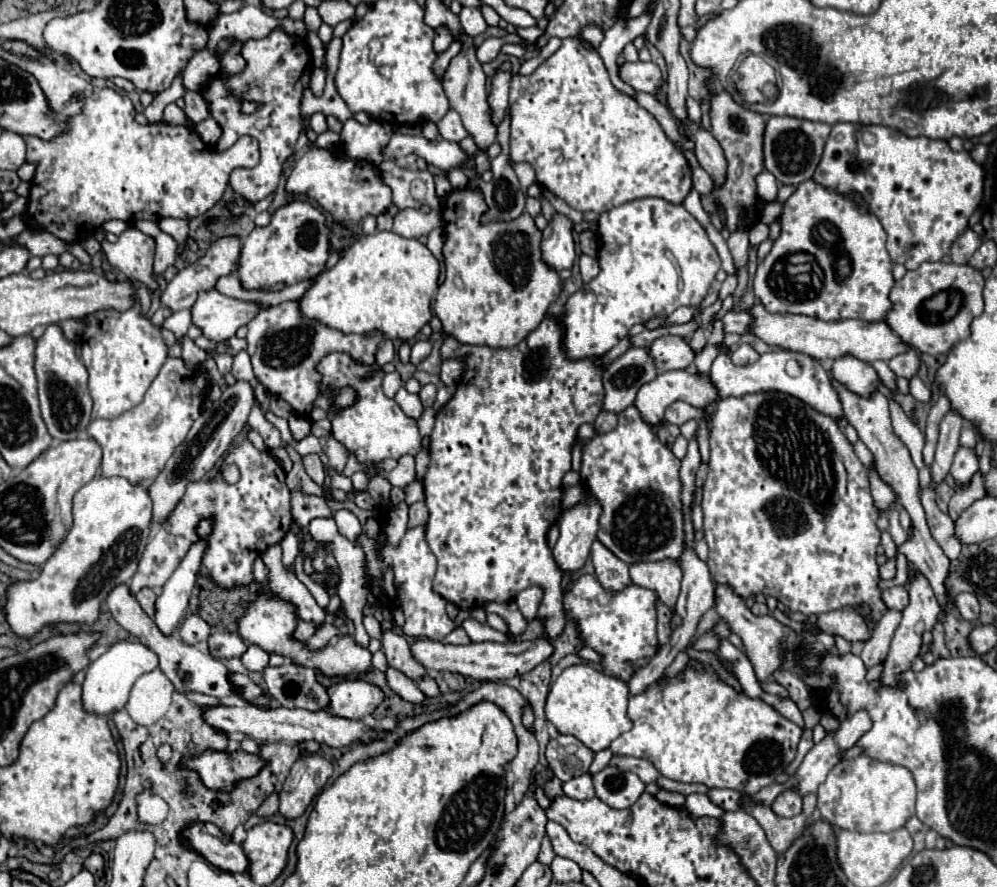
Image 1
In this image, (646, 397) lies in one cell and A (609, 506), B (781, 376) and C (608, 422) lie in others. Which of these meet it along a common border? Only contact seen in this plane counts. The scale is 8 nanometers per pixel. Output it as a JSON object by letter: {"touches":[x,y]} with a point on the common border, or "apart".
{"A":{"touches":[641,416]},"B":{"touches":[714,385]},"C":"apart"}

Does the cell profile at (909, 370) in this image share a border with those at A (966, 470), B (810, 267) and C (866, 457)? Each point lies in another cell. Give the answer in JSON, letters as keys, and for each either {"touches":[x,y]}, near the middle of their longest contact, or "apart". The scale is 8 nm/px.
{"A":"apart","B":"apart","C":"apart"}

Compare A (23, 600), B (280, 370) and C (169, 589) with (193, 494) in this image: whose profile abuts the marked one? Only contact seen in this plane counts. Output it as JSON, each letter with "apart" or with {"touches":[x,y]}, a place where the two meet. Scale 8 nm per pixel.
{"A":{"touches":[142,555]},"B":"apart","C":{"touches":[191,546]}}

